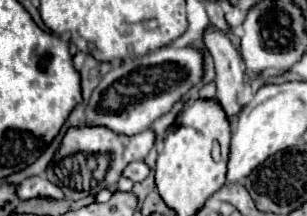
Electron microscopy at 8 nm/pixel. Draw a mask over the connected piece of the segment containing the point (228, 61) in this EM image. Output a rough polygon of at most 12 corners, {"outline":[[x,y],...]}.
{"outline":[[206,35],[216,65],[216,99],[228,119],[240,111],[240,55],[226,35]]}

